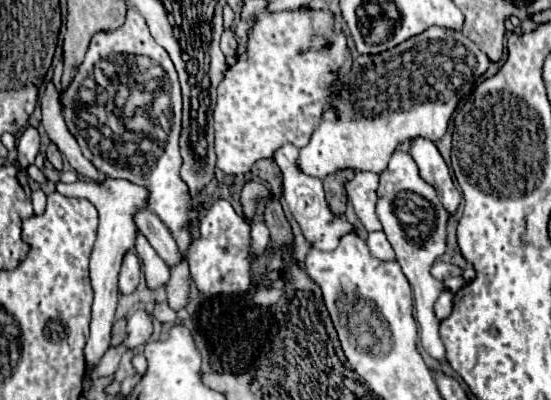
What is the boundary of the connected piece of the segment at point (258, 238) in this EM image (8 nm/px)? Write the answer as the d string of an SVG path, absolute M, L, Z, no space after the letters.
M258 222L252 226L252 242L250 242L250 258L256 258L260 256L266 248L268 248L268 242L270 242L270 232L266 228L264 222Z

